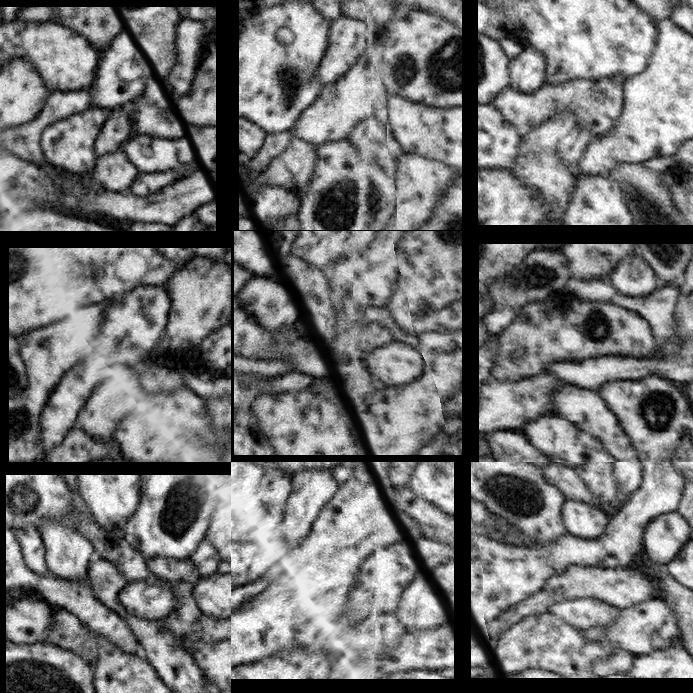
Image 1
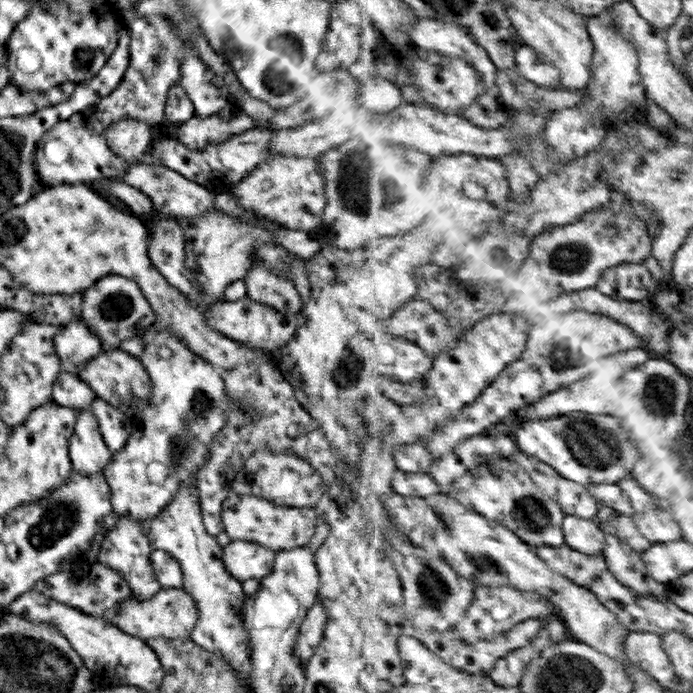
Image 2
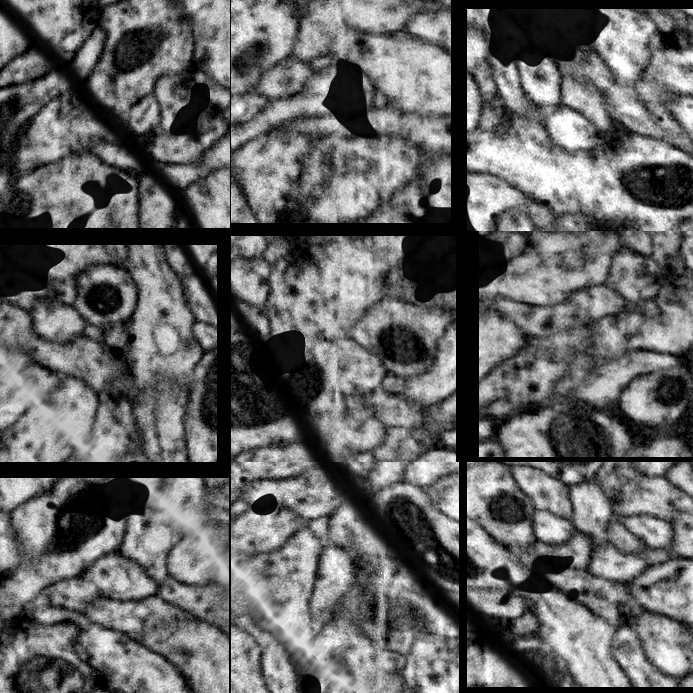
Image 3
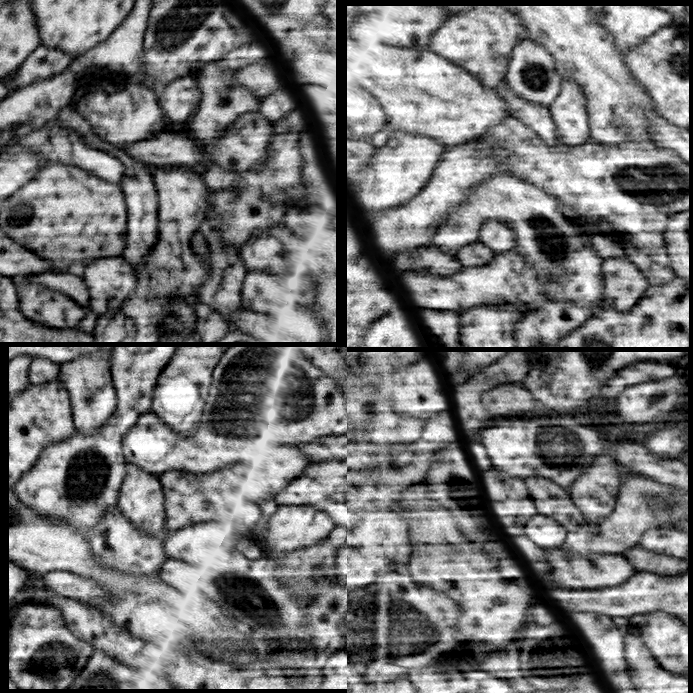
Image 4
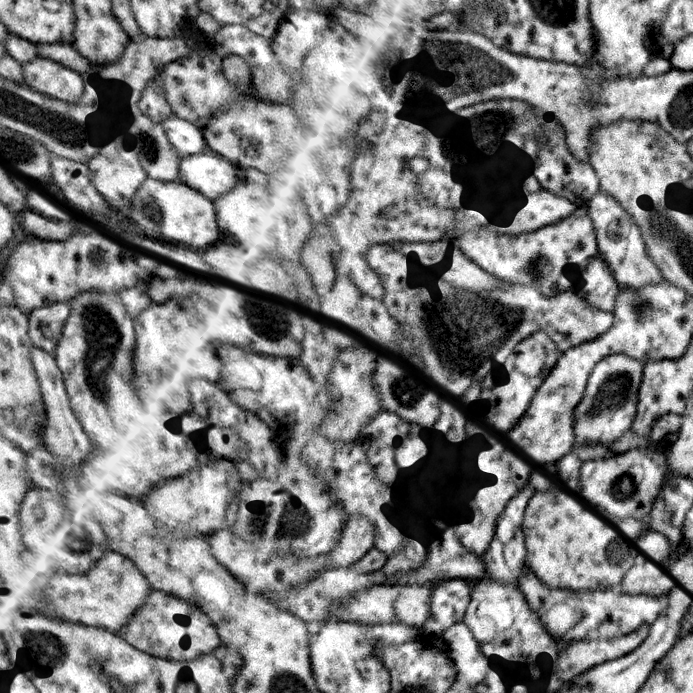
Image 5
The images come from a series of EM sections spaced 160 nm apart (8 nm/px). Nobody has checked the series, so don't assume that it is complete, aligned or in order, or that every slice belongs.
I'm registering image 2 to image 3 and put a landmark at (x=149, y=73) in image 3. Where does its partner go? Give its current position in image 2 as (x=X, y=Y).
(x=181, y=73)

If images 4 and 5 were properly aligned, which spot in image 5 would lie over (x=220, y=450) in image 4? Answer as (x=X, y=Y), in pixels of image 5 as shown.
(x=514, y=290)

